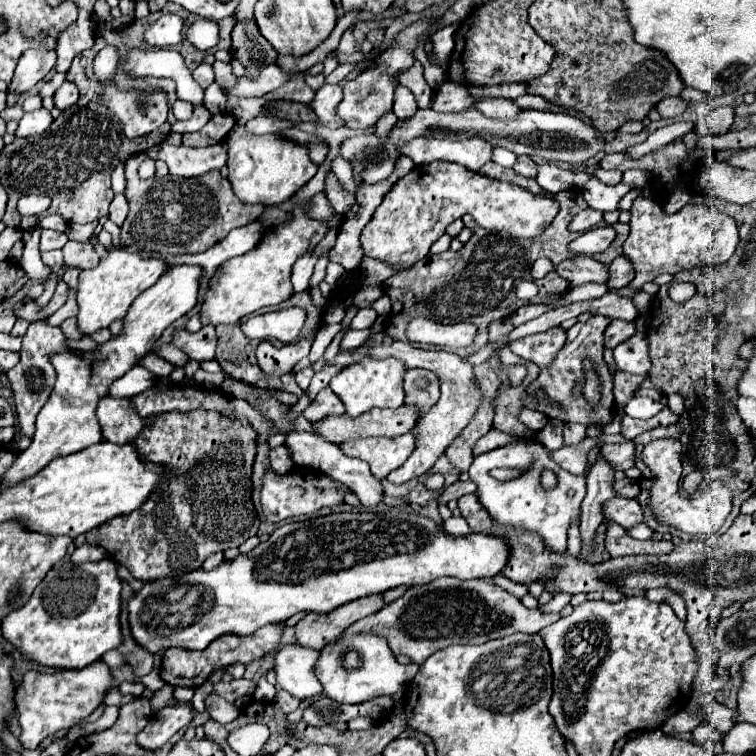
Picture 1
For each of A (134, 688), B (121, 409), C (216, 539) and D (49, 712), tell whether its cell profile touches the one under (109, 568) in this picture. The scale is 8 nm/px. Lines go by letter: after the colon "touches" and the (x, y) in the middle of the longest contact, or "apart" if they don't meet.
A: apart
B: apart
C: touches (112, 560)
D: touches (70, 668)

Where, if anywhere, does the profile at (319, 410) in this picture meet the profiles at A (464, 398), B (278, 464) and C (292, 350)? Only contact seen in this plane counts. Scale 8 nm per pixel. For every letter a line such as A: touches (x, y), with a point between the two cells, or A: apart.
A: touches (320, 391)
B: apart
C: apart

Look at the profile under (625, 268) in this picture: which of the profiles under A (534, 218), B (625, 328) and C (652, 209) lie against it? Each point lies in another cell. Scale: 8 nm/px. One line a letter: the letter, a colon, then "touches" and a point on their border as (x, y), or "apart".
A: apart
B: apart
C: touches (632, 266)

